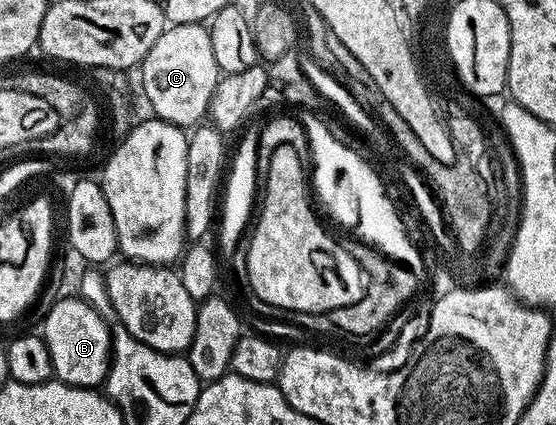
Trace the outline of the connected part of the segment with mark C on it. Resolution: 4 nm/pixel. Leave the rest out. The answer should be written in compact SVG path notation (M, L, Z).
M205 24L170 25L152 43L152 51L142 60L140 72L146 101L154 108L157 120L179 127L197 126L210 112L212 91L220 76L209 28Z

